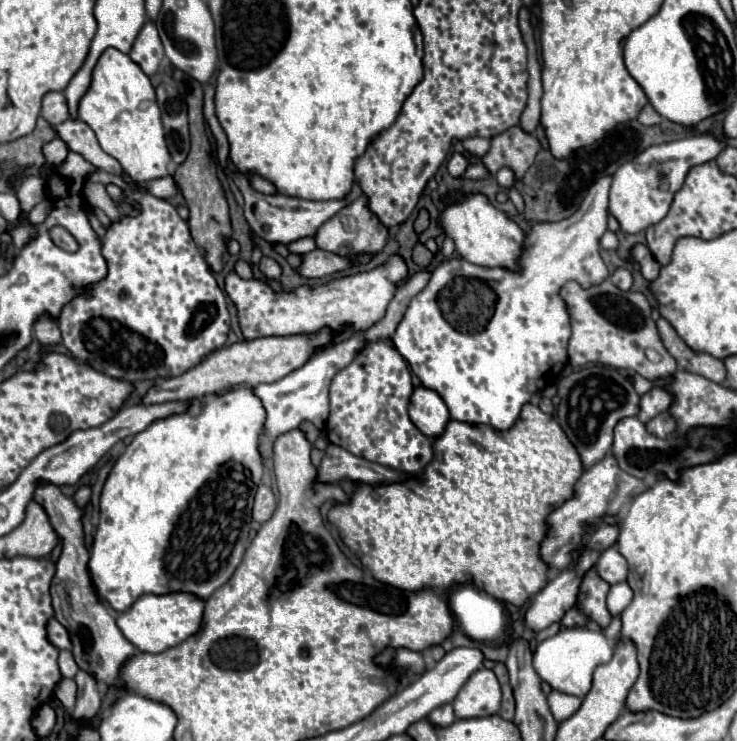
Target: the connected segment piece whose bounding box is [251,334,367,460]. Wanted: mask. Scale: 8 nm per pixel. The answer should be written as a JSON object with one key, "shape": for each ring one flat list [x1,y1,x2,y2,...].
{"shape":[[351,336,349,340,343,340,339,344,333,344,333,346,327,346,325,350,317,352,315,356,309,358,307,364,303,364,301,368,293,370,291,374,287,374,285,378,277,380,277,382,271,382,271,384,259,384,259,386,253,386,253,394,261,400,265,412,267,412,267,418,265,418,265,424,263,424,263,434,261,434,261,442,259,442,259,454,261,458,273,458,273,442,281,436,281,434,287,434,291,430,295,430,303,420,309,420,313,422,319,430,323,430,325,426,325,420,329,416,329,396,327,396,327,390,329,390,329,382,331,378,345,366,349,366,353,362,353,358,365,348,365,338,363,336]]}

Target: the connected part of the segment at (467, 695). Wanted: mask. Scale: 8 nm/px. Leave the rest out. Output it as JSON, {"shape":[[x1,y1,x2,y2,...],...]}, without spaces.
{"shape":[[477,670,463,684,457,698,453,700,453,710,457,718,479,718,493,716,501,706,501,688,491,670]]}

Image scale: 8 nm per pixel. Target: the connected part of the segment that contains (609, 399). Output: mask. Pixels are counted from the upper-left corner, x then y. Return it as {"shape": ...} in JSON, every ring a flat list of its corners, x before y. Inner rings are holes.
{"shape":[[589,364,587,368,563,378,559,382,557,394,561,398,557,406,557,422,565,430,571,444,577,448,585,468,599,462,611,450,613,428,617,426,617,422,627,416,639,414,641,398,633,390,627,376,623,376,615,368,601,364]]}

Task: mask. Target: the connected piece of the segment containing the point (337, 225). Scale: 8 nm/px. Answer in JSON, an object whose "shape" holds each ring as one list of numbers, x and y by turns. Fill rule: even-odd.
{"shape":[[359,196,355,202,351,202,349,206,339,210,339,214,335,214,333,218,329,218,325,222,317,230,315,240,317,240,317,246,321,250,331,250,331,252,341,254,341,256,355,256,355,254,361,254,361,252,377,254,387,244,389,232,387,232,387,226,371,212,369,198,367,196]]}

